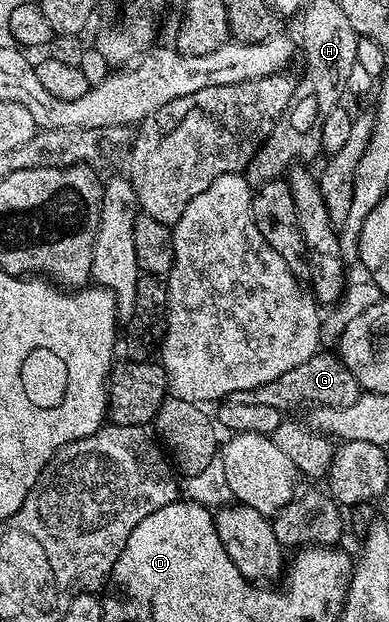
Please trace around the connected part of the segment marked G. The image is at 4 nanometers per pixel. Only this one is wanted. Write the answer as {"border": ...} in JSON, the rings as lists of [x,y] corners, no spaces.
{"border":[[[320,351],[300,366],[273,379],[273,382],[249,392],[236,393],[233,399],[247,404],[269,405],[282,413],[288,413],[301,407],[309,409],[317,405],[349,407],[350,404],[357,403],[362,392],[356,377],[345,367],[338,354]]]}

